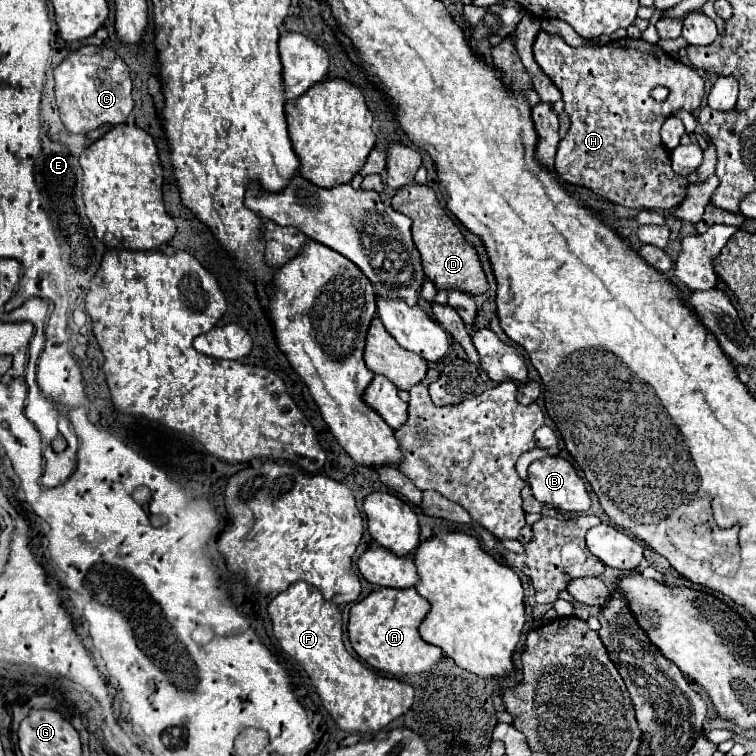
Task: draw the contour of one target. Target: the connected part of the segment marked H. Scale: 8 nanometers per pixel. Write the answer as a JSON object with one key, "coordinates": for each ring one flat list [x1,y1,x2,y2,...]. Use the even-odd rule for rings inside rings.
{"coordinates":[[539,33,533,45,535,61,543,67,545,75,557,85,563,93,565,113,571,117,571,127,565,139,559,141,559,151,555,157,555,171,557,175,571,183,591,189,595,195,613,201,617,205,633,207,633,209,653,209,653,211,669,211,677,207,685,195,689,181,685,177,673,175,669,153,661,143,659,129,663,121,677,111,685,109,693,113,703,99,703,79,693,67,683,65,679,59,667,55,665,65,665,51,659,45,651,45,643,39,629,39,623,37,611,41,603,47,569,47,561,37],[657,85,667,85,669,97,663,103,651,99,651,89]]}

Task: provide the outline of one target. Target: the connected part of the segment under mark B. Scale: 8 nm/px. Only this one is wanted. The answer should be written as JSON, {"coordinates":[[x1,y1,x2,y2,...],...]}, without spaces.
{"coordinates":[[543,457,529,465,529,487,533,497,559,511,583,513,591,499,583,479,563,457]]}

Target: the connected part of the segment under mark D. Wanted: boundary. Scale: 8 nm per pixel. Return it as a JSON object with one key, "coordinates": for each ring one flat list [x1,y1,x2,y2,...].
{"coordinates":[[411,183,409,187,397,191,391,199,391,207,401,211,403,215,413,219,413,241,421,251,425,275,435,283,437,289,457,289,467,295,481,295,487,291,487,279,481,269,481,261,475,249,463,239,461,231,453,223,449,215,445,215,443,207,437,201,437,195,431,187]]}

